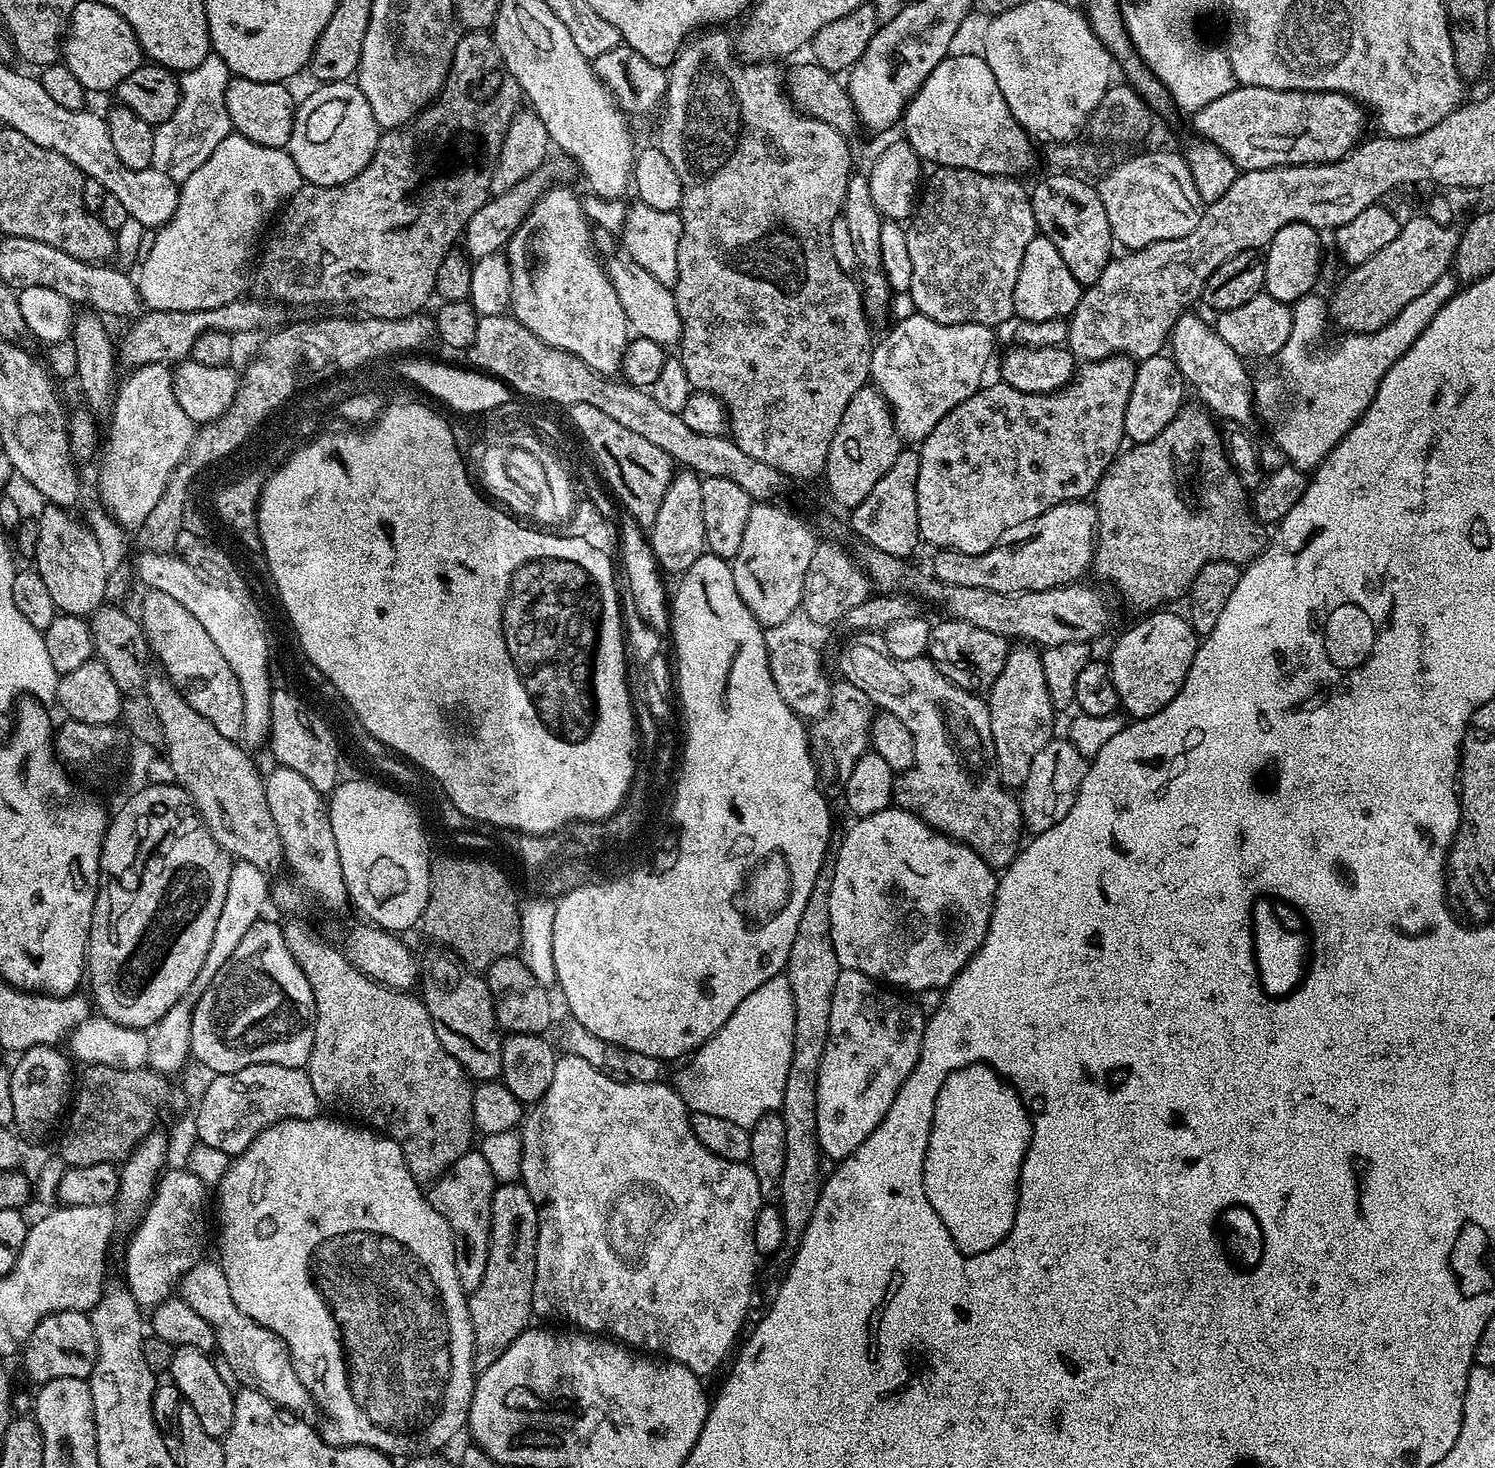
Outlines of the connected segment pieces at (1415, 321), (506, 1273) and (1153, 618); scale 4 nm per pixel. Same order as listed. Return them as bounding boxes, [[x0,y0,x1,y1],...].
[[1254,274,1458,470],[468,1182,538,1368],[1110,610,1198,720]]

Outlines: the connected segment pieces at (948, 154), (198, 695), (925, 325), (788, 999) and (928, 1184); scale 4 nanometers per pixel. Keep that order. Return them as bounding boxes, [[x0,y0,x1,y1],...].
[[902,54,1036,177],[138,590,244,741],[870,314,996,442],[674,974,794,1130],[922,1064,1032,1256]]

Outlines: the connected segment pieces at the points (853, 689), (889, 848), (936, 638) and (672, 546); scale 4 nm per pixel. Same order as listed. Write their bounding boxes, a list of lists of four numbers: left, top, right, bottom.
[[808,678,874,794],[830,806,997,992],[926,618,1010,694],[650,471,706,574]]

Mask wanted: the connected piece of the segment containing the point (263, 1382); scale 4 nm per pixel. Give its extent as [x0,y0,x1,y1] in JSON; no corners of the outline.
[178,1258,314,1414]

